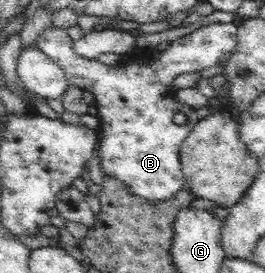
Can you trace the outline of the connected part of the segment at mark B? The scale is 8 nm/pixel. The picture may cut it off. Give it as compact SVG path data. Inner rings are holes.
M233 22L202 24L194 33L170 41L160 62L152 62L144 52L144 56L138 56L132 62L122 62L122 66L114 68L95 60L82 59L76 53L75 42L67 29L55 25L38 34L36 46L60 66L69 85L94 95L93 111L102 120L102 174L122 182L135 197L158 203L173 198L184 189L179 146L199 122L196 112L175 101L177 89L172 86L172 81L180 74L202 73L210 66L226 64L236 46L236 37L237 26ZM176 114L183 114L186 122L175 124Z

